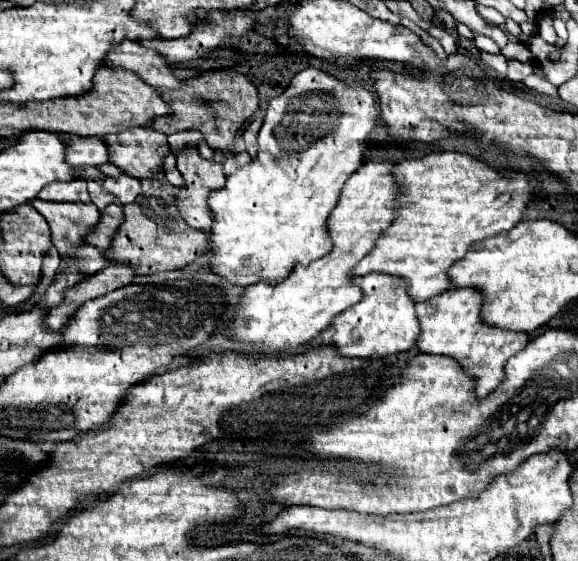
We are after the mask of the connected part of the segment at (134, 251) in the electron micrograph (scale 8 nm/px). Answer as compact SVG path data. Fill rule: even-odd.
M138 195L134 203L124 205L124 225L112 237L112 245L104 251L104 257L110 263L130 265L136 275L152 275L160 271L182 269L194 261L194 257L202 257L208 249L206 233L192 229L180 217L178 207L174 205L172 195Z

